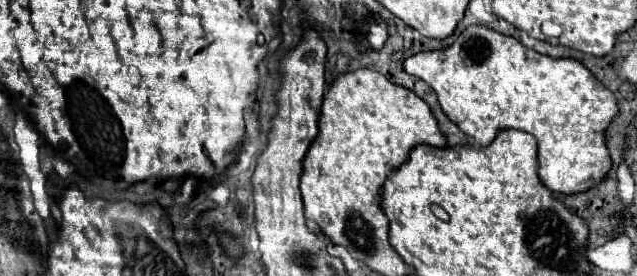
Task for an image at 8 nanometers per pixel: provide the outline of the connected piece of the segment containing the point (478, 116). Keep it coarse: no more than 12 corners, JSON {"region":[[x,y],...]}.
{"region":[[486,26],[406,58],[488,146],[538,140],[556,194],[612,168],[614,92]]}

